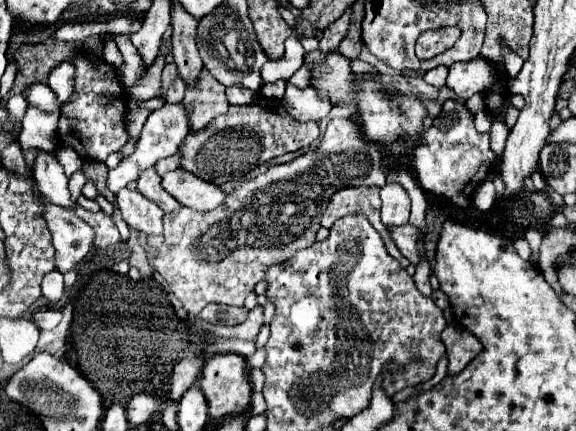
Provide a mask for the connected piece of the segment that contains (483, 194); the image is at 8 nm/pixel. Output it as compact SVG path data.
M487 179L487 181L483 181L481 187L477 187L475 197L473 197L473 203L475 203L477 209L487 211L487 209L493 207L493 203L495 203L495 195L497 195L497 193L495 193L495 189L493 189L493 183Z

